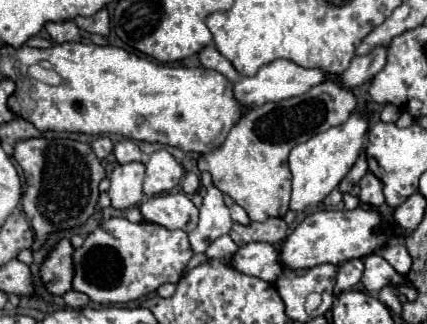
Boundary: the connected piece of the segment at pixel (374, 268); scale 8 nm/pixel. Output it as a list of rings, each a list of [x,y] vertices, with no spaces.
[[[367,254],[363,258],[363,264],[365,264],[365,272],[363,272],[361,282],[363,282],[363,286],[369,292],[377,292],[377,290],[381,290],[387,284],[405,284],[405,286],[411,286],[407,282],[407,276],[399,274],[381,254]]]

